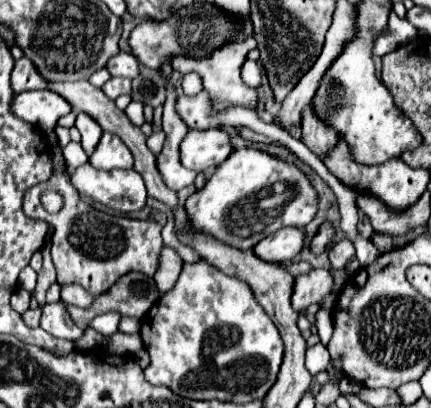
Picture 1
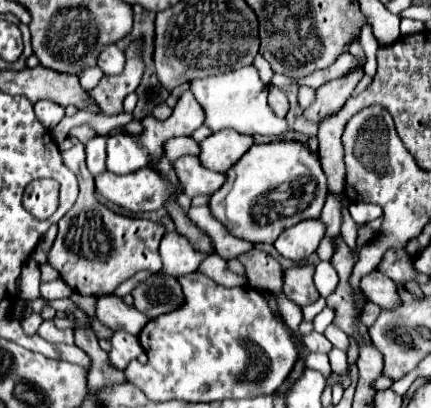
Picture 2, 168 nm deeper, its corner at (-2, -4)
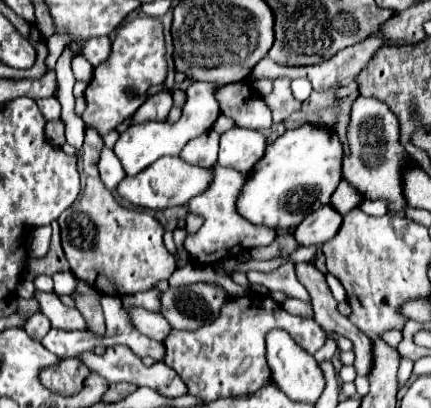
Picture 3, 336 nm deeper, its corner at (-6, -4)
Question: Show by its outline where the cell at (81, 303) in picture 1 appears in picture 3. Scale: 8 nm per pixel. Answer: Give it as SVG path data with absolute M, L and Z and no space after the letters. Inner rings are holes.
M132 308L132 310L128 310L128 314L132 316L134 326L142 334L150 336L152 340L164 342L166 336L168 336L168 332L172 332L172 326L166 322L166 318L162 314L152 314L152 312L142 310L142 308Z

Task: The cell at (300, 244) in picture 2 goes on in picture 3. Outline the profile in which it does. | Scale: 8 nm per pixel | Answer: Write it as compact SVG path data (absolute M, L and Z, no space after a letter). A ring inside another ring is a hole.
M326 204L326 208L318 210L318 214L306 216L306 220L302 220L302 224L294 228L294 236L302 246L324 244L338 234L340 226L342 214L334 210L330 204Z

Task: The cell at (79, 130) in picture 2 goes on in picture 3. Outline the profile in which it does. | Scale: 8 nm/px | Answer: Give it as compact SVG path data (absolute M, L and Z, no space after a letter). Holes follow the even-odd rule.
M144 16L122 24L116 30L110 60L94 68L94 76L84 92L86 110L82 112L82 120L98 128L100 136L106 136L120 122L128 120L146 102L148 88L154 84L162 84L166 74L168 64L166 64L166 42L162 34L162 22L158 18Z

